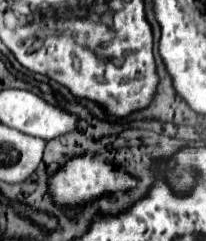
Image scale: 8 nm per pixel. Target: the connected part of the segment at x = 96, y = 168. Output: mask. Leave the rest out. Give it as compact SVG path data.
M72 157L70 161L64 163L64 167L50 179L50 195L54 197L58 207L66 205L82 205L106 191L122 191L136 185L136 181L120 171L114 171L110 165L98 161L98 159L88 159L88 157Z

